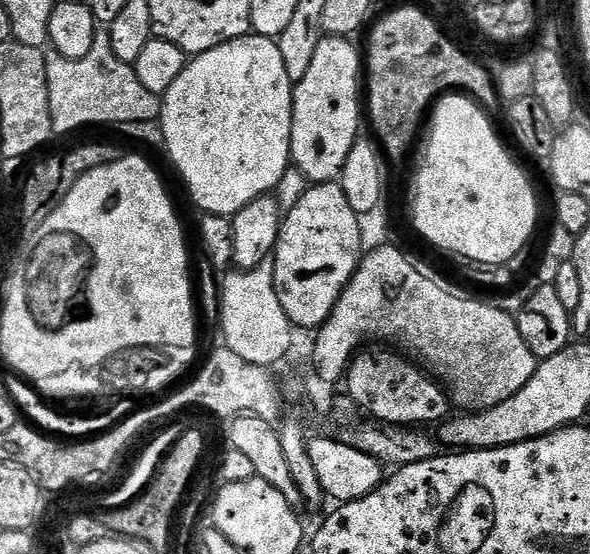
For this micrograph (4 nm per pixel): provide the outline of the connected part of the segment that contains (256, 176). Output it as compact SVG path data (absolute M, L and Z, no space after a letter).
M249 34L237 40L213 43L213 48L205 47L199 56L189 59L182 74L174 78L174 86L163 93L158 132L201 213L233 217L248 203L276 189L279 179L290 167L294 82L290 74L286 74L279 43L268 36L271 35Z

